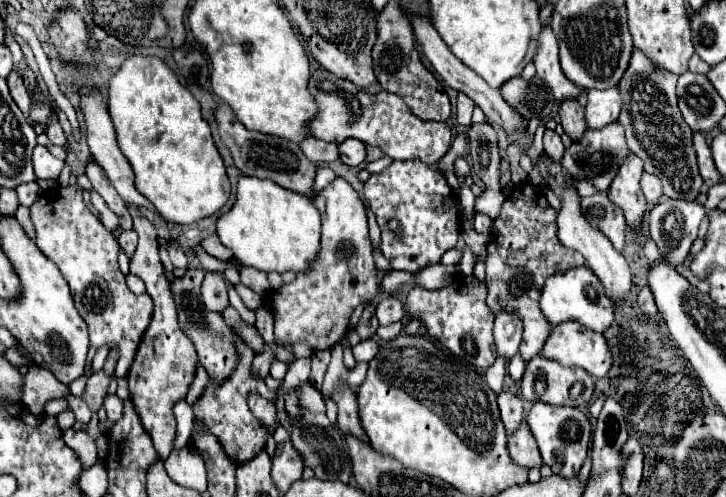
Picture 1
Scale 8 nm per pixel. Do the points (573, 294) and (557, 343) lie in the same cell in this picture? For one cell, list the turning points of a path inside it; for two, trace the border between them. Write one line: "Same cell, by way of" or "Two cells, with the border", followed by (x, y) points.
Two cells, with the border (552, 326), (559, 325), (559, 323), (564, 323), (567, 321), (578, 321), (579, 323), (584, 324), (585, 327), (592, 328), (593, 331), (605, 333)

